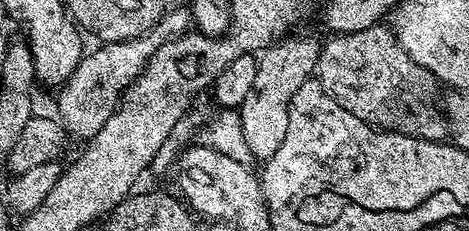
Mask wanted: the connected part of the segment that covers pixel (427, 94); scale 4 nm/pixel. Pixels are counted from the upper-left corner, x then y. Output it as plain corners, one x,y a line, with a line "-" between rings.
381,23
375,25
374,27
366,27
366,31
354,31
353,33
338,33
332,36
329,36
329,41
326,40
320,46
320,58
316,64
315,76
318,78
320,86
329,93
329,95
338,103
342,103
342,107
346,107
346,111
350,111
350,115
358,115
358,119
362,119
366,122
367,125
375,125
378,129
384,129
387,133
401,133
402,135
410,135
411,137
417,137
418,139
426,139
427,141
443,141
447,142
449,140
450,134
448,131
448,118
445,117
444,111
442,108
442,86
439,81
436,80
436,77
430,71
426,71
426,67
418,67
418,63
414,63
414,59
410,59
410,55
406,55
406,51
402,51
402,47
398,43
398,39
391,31
391,28
387,24

